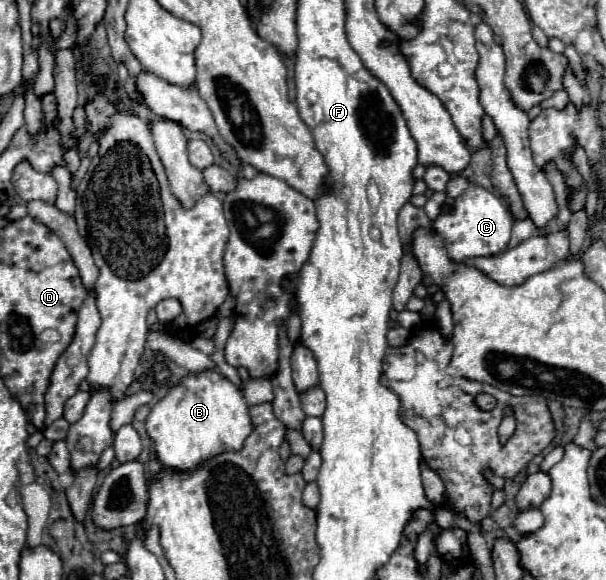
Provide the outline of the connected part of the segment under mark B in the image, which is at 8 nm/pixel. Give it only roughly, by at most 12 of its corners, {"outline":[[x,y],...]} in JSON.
{"outline":[[216,368],[160,398],[146,430],[164,468],[238,450],[252,422]]}

